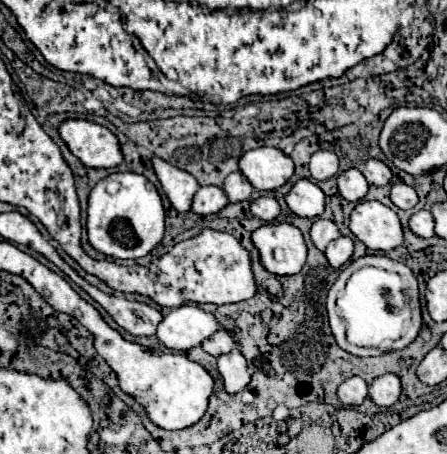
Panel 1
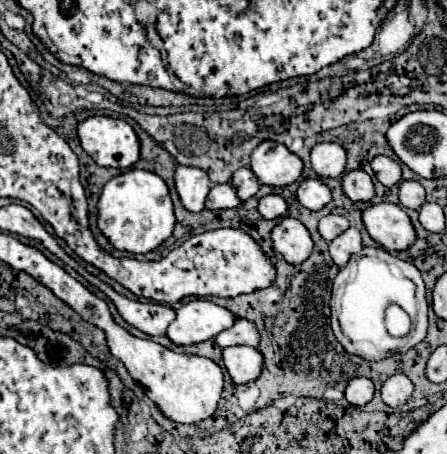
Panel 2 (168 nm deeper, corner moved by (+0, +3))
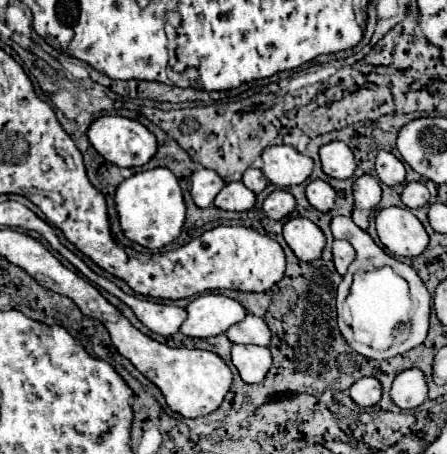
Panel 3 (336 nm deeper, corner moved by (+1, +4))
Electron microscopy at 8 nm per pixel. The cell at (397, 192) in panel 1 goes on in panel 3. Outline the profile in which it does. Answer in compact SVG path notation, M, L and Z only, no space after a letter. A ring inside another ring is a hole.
M409 182L401 192L401 200L407 208L423 208L429 202L429 190L423 182Z

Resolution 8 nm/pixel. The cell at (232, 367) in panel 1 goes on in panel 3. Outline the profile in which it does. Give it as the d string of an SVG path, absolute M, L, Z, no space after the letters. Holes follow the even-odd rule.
M233 344L231 360L233 360L235 368L239 370L243 382L247 382L247 384L263 382L265 374L271 368L271 352L269 352L269 348L263 348L263 346Z

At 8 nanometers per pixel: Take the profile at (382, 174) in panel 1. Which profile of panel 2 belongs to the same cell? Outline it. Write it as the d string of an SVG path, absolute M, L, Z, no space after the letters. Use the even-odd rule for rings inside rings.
M380 155L380 157L374 157L370 165L372 165L372 171L376 173L376 177L378 177L378 181L382 185L392 187L392 185L396 185L400 181L402 171L400 171L400 165L394 159Z

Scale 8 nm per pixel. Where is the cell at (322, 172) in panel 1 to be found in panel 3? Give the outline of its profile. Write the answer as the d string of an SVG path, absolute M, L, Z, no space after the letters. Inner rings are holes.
M329 142L319 150L323 172L331 178L351 178L355 174L355 156L345 142Z

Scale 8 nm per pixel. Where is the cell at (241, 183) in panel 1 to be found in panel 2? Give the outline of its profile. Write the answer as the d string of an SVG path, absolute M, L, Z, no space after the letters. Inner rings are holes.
M246 167L238 169L238 171L232 175L230 183L234 185L236 195L238 195L238 199L240 199L240 201L250 199L250 197L252 197L252 195L256 195L256 193L258 193L258 189L260 189L258 179L256 179L256 177L254 177L254 173L252 173L250 169L246 169Z

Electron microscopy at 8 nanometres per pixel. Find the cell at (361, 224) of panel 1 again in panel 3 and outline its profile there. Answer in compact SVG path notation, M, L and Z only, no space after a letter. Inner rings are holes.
M399 206L377 212L377 234L391 254L405 258L419 256L429 244L429 234L417 216Z

